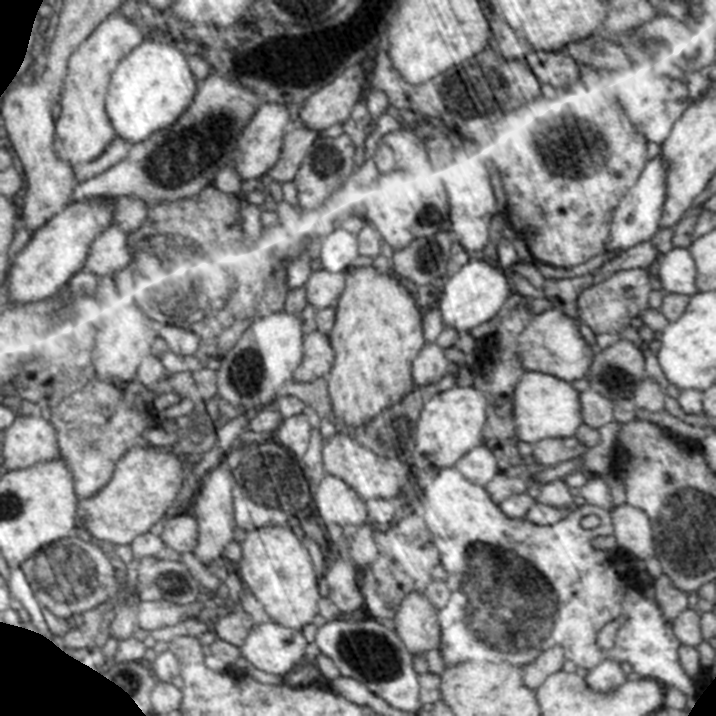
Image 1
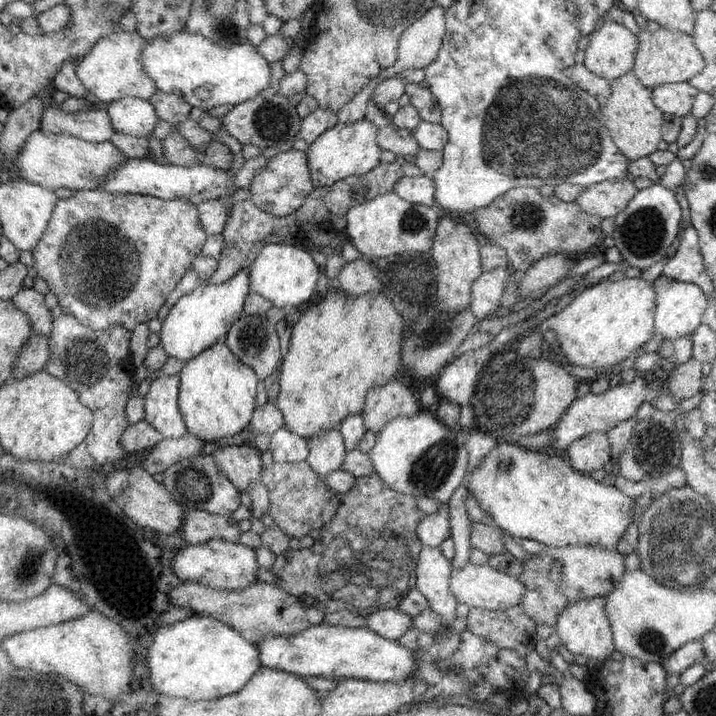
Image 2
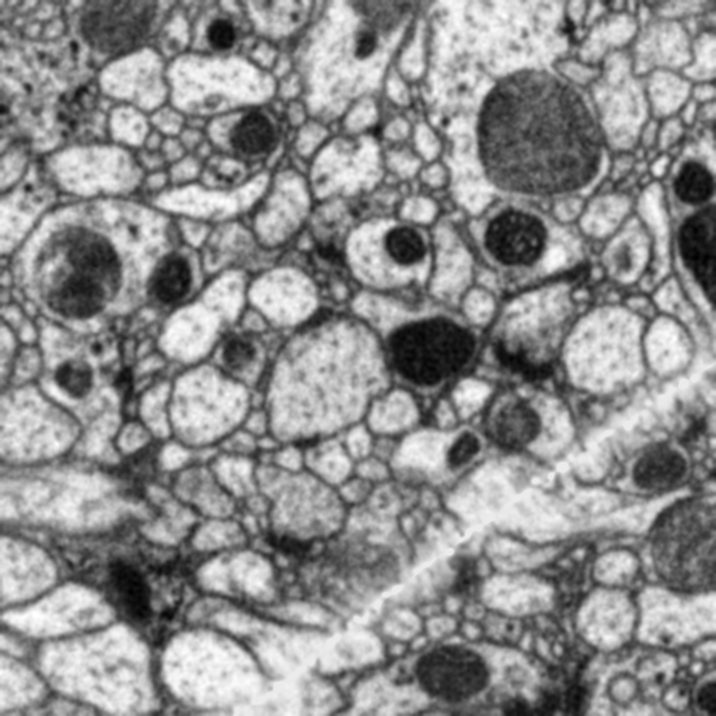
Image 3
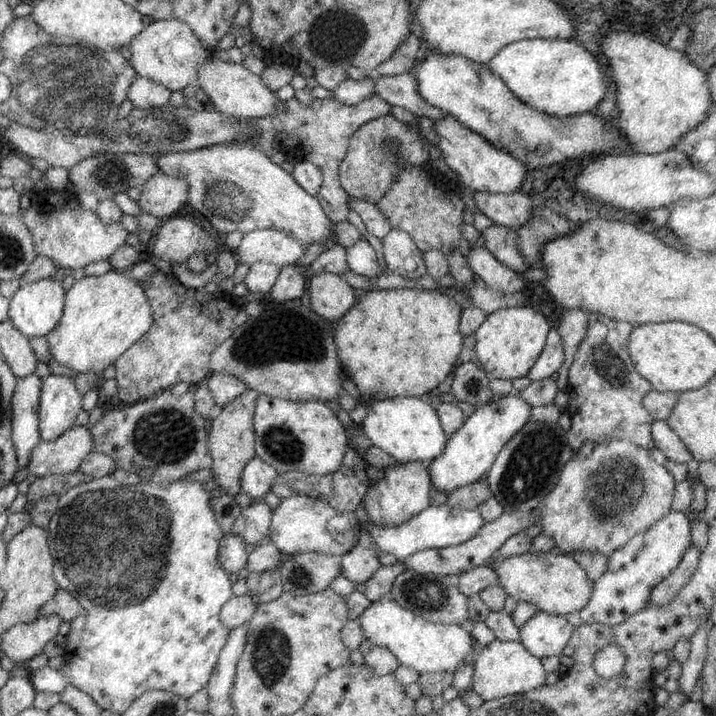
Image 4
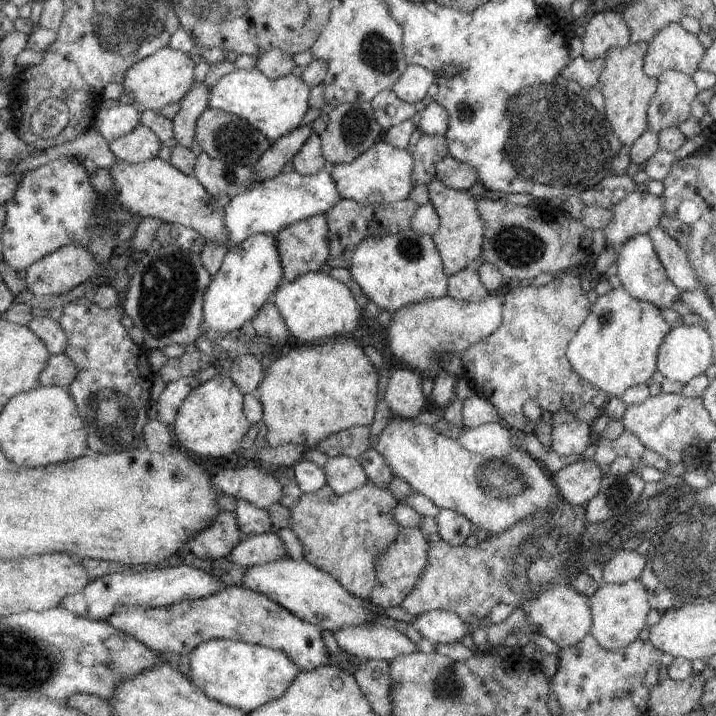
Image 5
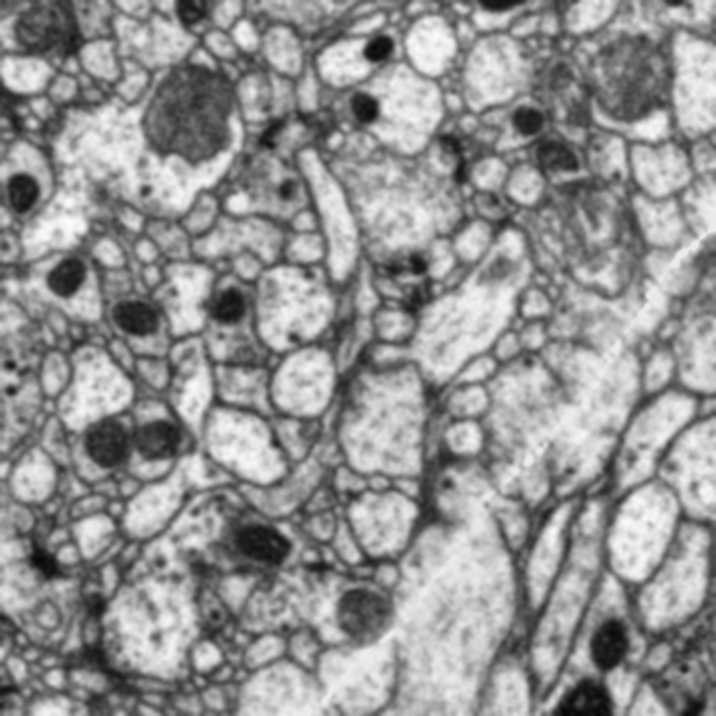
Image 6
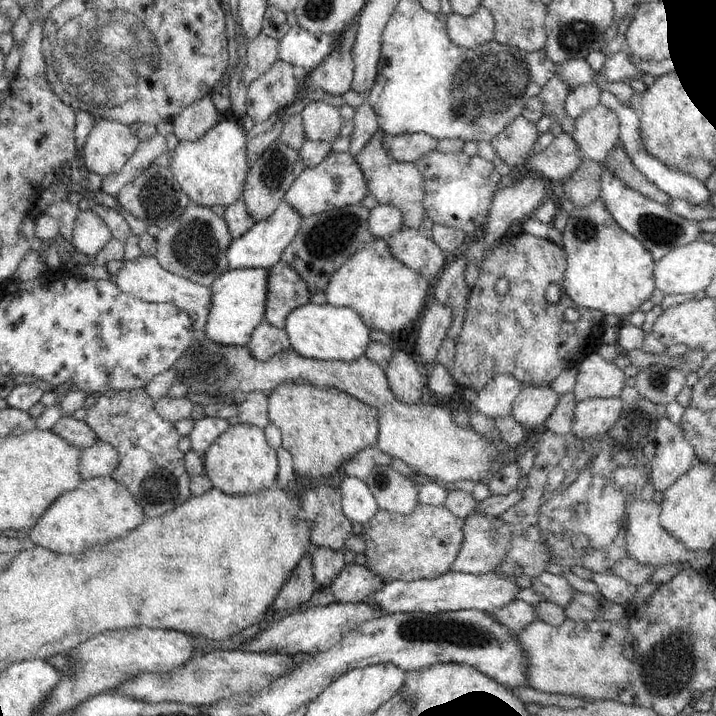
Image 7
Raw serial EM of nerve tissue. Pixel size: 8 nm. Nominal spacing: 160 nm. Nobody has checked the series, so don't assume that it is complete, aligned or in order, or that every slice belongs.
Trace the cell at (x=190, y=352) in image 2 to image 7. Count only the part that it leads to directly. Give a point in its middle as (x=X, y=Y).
(x=238, y=305)

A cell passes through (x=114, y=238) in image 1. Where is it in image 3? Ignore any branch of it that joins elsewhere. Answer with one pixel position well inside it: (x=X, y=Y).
(x=403, y=624)

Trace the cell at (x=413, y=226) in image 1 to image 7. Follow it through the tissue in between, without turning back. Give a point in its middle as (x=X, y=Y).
(x=241, y=460)

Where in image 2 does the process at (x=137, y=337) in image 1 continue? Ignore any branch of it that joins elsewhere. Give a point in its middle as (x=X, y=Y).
(x=484, y=588)

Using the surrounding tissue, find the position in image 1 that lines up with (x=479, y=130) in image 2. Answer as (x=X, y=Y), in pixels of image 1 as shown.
(x=518, y=554)

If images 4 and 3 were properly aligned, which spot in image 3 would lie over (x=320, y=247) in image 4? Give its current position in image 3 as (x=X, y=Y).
(x=417, y=454)

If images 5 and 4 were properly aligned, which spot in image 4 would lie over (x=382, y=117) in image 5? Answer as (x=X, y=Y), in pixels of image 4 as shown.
(x=281, y=575)

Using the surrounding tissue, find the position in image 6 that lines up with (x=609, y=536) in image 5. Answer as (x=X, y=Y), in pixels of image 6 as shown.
(x=585, y=165)

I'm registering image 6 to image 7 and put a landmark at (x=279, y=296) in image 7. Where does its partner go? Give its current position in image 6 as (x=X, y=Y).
(x=257, y=388)

